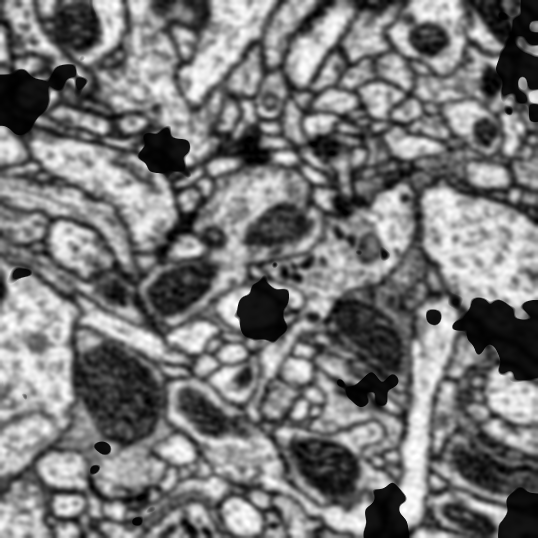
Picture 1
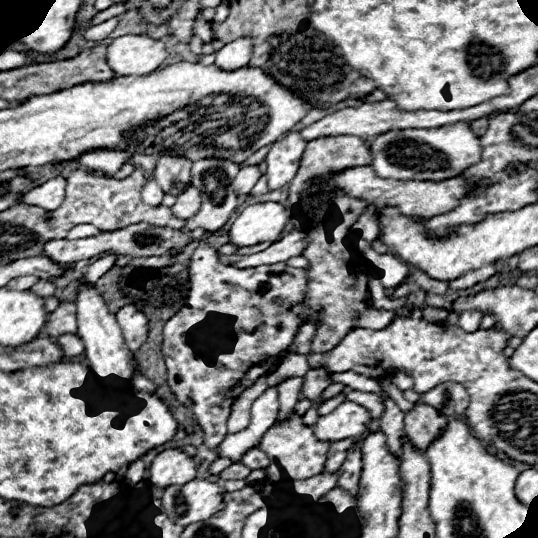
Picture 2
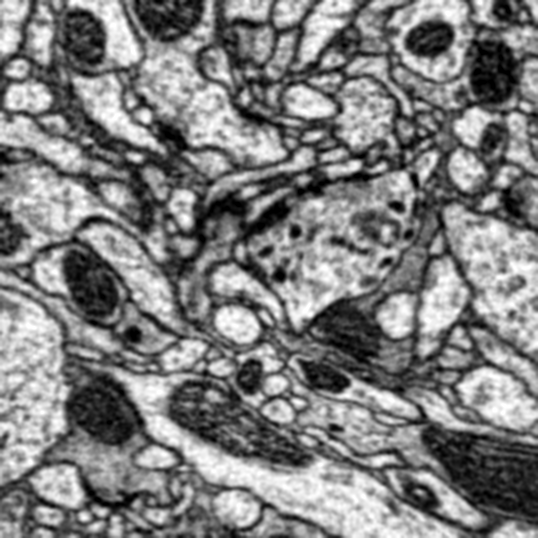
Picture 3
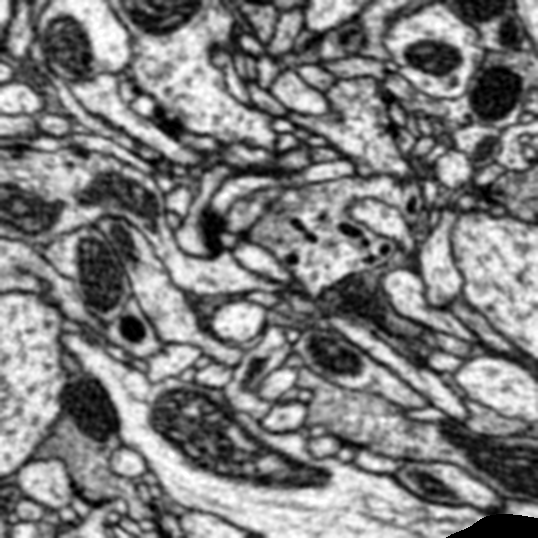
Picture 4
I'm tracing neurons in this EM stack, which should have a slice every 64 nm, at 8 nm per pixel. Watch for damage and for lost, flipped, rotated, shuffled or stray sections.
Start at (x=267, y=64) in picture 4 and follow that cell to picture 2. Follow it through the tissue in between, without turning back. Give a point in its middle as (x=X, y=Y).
(x=370, y=401)

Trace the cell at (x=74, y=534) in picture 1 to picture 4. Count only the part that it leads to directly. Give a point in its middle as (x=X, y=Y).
(x=25, y=533)

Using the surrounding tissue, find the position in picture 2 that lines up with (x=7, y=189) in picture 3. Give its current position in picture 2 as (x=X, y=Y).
(x=535, y=171)

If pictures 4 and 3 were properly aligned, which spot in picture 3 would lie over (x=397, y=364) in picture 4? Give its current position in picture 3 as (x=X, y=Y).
(x=382, y=381)

